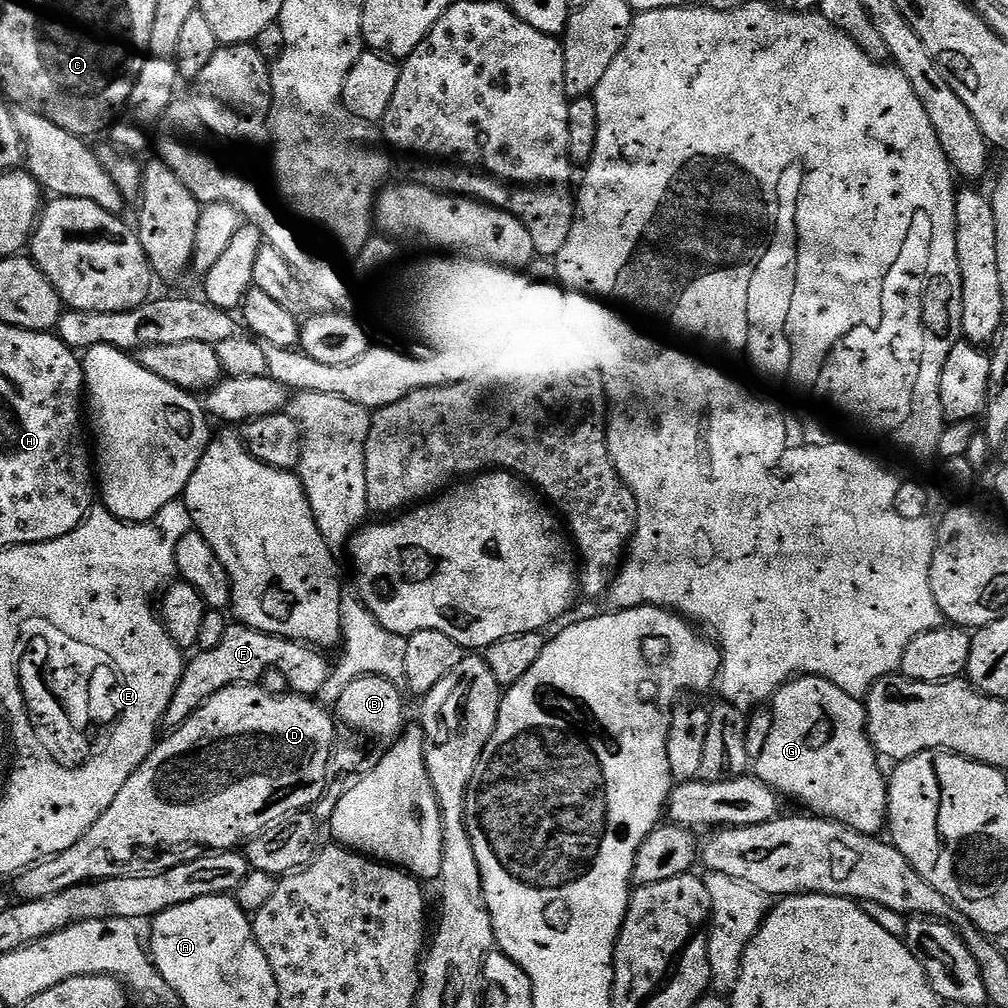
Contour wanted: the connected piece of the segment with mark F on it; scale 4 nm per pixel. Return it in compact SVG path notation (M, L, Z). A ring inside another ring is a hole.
M239 622L227 628L222 642L218 642L214 650L197 651L195 655L193 660L191 657L185 663L182 678L170 698L168 712L162 721L165 729L171 730L186 722L214 694L237 684L255 685L269 670L282 674L288 692L297 696L316 698L320 691L328 688L330 660L328 664L324 657L327 655L311 646L295 640L283 640L281 636L271 636Z

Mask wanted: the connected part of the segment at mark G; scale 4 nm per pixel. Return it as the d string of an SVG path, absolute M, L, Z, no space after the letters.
M798 676L774 693L770 701L770 715L772 725L766 746L762 746L762 754L754 760L756 779L781 797L797 800L814 815L824 820L837 820L853 828L861 837L872 838L883 833L888 819L888 780L885 773L884 776L880 773L881 761L868 740L861 701L817 676Z

